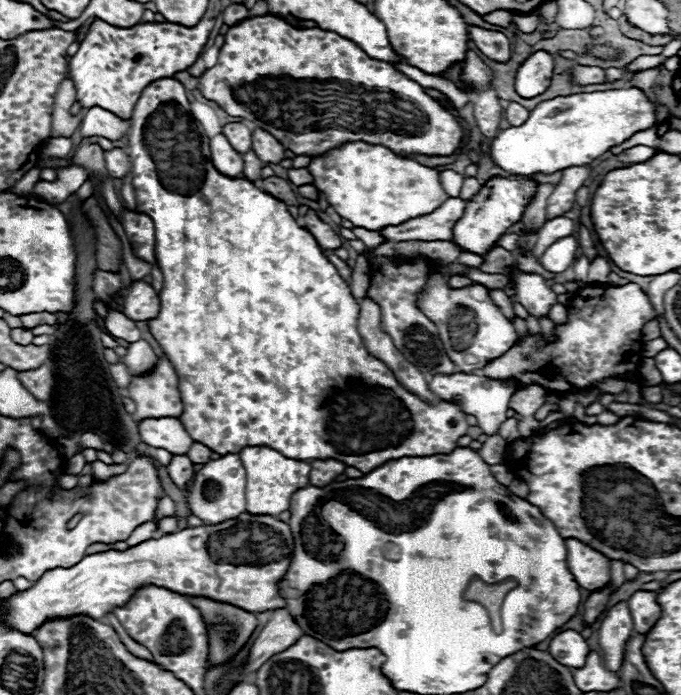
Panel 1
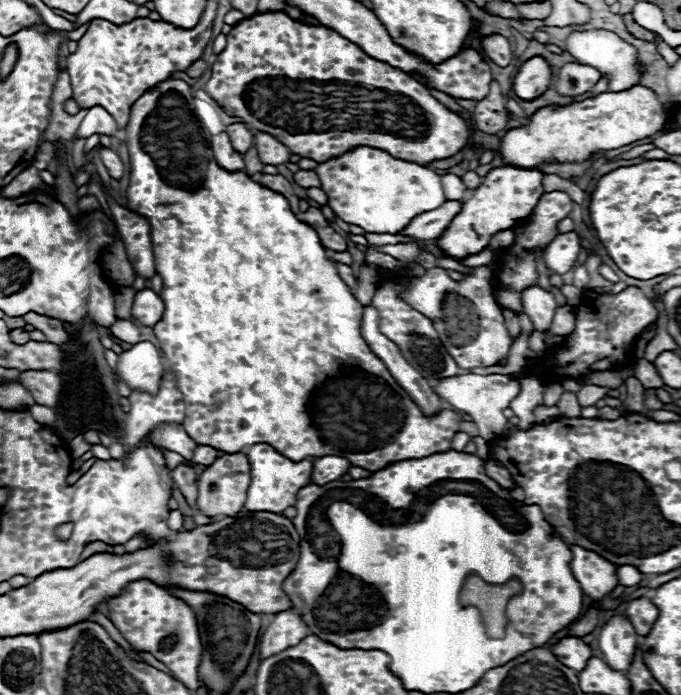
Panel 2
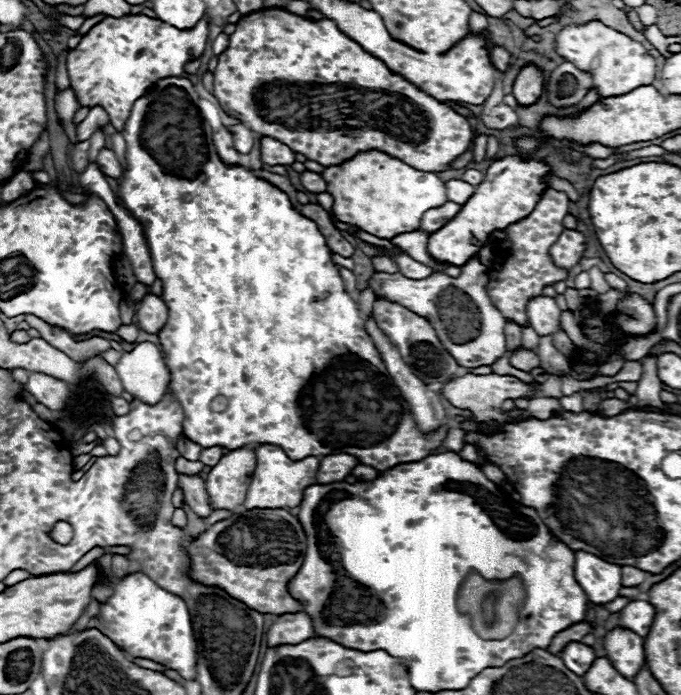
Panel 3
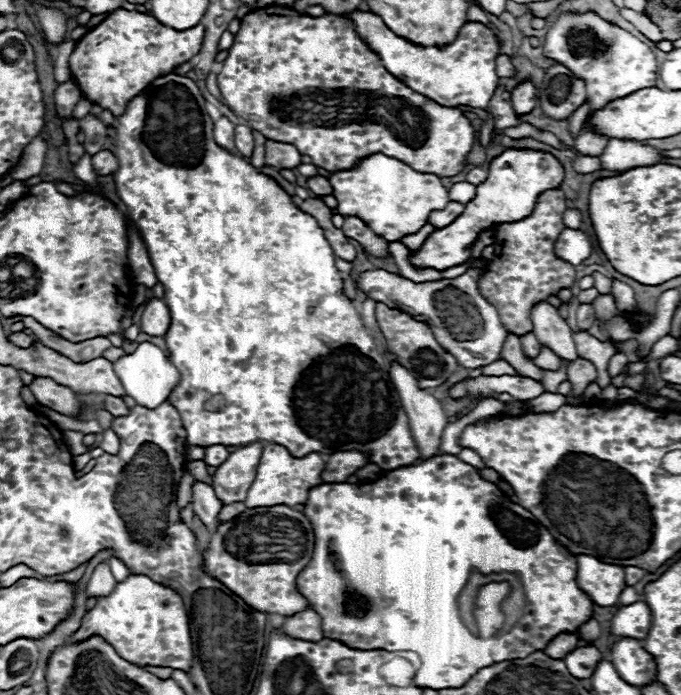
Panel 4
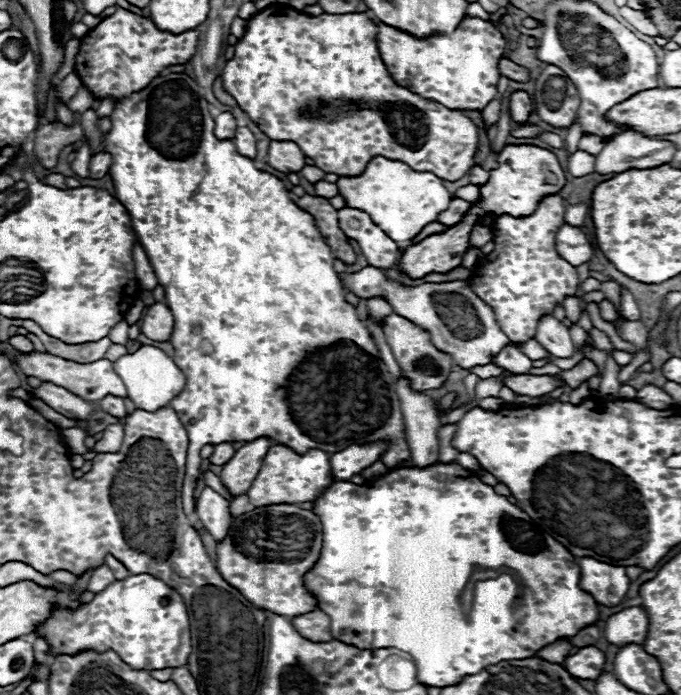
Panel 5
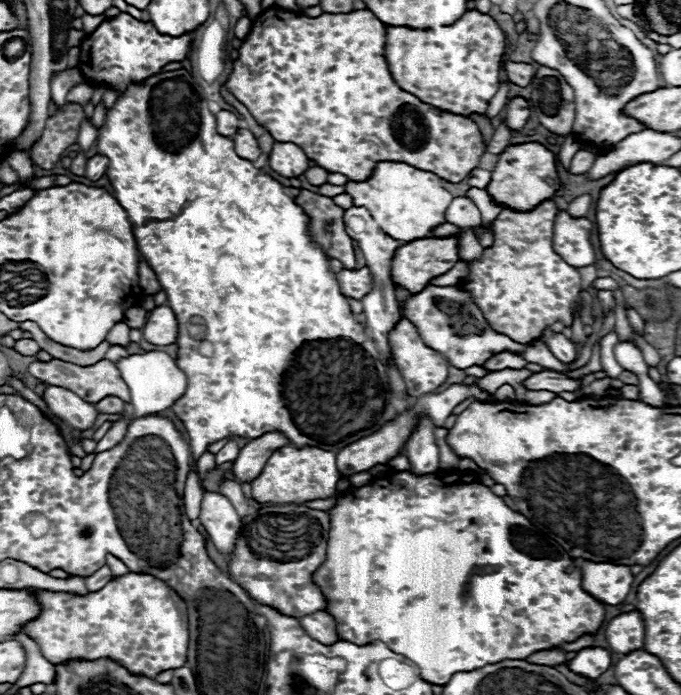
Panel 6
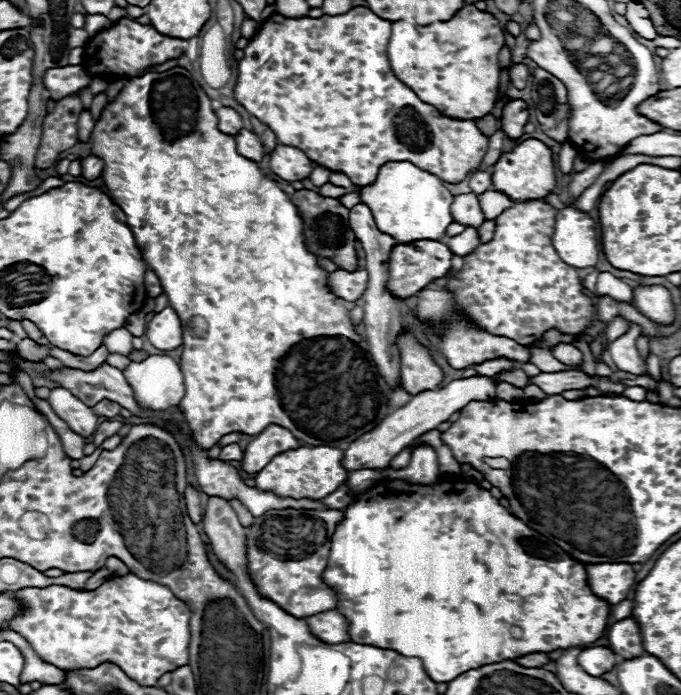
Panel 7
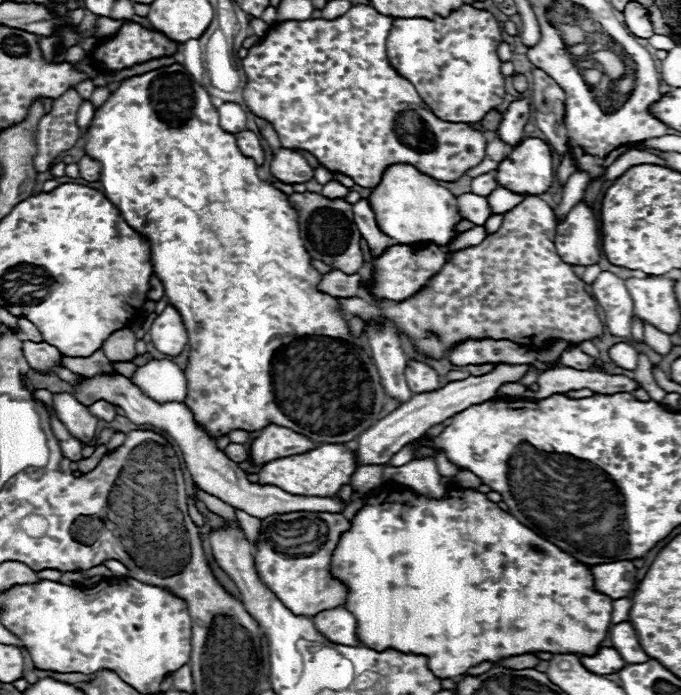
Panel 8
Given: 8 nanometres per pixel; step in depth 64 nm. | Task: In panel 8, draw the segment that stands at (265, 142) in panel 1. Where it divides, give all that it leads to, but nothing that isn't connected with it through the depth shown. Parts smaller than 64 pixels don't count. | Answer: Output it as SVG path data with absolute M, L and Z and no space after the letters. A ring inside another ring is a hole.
M278 148L270 162L270 172L286 184L308 182L314 178L314 168L306 162L306 158L290 148Z

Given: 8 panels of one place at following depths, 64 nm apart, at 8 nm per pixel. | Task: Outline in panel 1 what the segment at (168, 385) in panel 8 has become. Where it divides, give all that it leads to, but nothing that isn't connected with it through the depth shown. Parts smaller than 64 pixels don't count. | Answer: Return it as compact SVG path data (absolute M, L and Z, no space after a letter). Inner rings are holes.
M138 340L138 342L132 342L130 348L128 348L128 354L124 358L120 358L122 362L128 364L132 376L136 374L142 374L146 370L150 370L154 364L156 364L156 354L152 350L152 346L146 342L146 340Z

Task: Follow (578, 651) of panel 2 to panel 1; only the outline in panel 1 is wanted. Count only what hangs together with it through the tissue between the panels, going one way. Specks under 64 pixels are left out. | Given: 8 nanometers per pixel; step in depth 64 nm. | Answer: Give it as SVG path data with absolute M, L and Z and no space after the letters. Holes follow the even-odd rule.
M564 630L550 640L548 652L552 654L552 658L556 658L556 662L570 668L580 668L586 662L590 646L586 644L580 632Z

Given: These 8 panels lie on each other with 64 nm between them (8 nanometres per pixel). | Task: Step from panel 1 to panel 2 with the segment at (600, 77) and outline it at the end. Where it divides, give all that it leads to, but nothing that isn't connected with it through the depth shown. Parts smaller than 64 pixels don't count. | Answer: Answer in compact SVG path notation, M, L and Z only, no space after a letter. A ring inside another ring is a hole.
M570 62L570 64L564 64L562 70L558 72L556 90L564 96L576 98L576 96L588 92L598 80L600 80L600 72L596 68Z

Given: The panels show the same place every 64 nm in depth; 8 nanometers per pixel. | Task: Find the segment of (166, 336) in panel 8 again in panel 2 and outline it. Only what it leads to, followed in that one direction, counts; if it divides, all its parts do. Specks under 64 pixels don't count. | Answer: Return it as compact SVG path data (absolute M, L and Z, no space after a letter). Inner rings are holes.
M144 288L136 292L132 302L132 318L138 318L138 322L146 326L154 326L162 318L162 312L164 312L164 302L154 290Z

